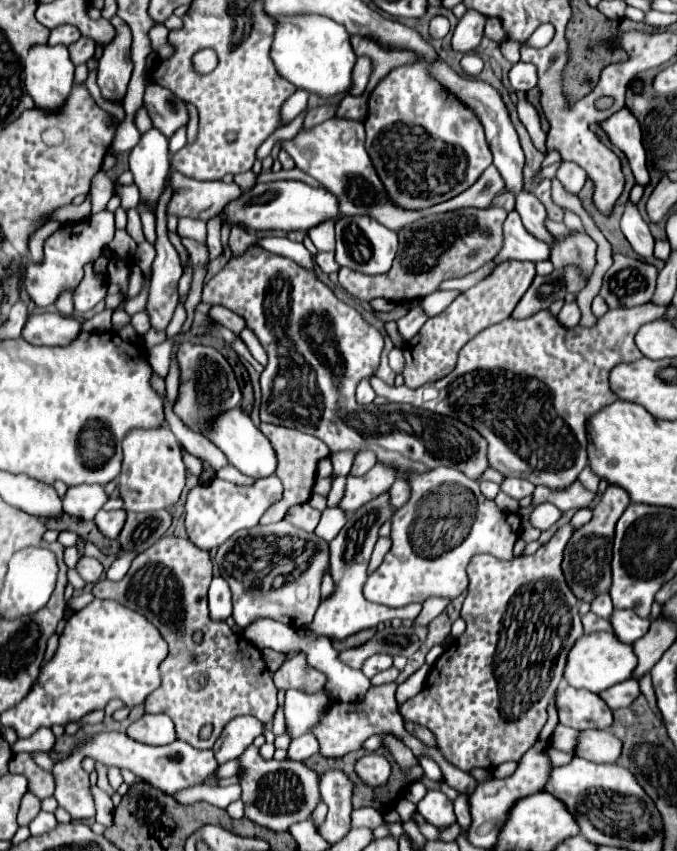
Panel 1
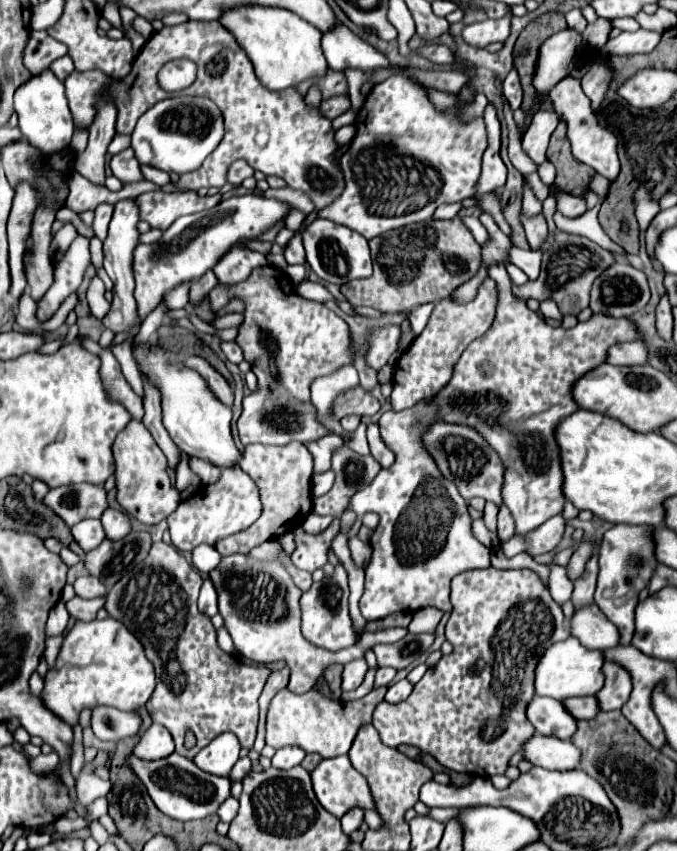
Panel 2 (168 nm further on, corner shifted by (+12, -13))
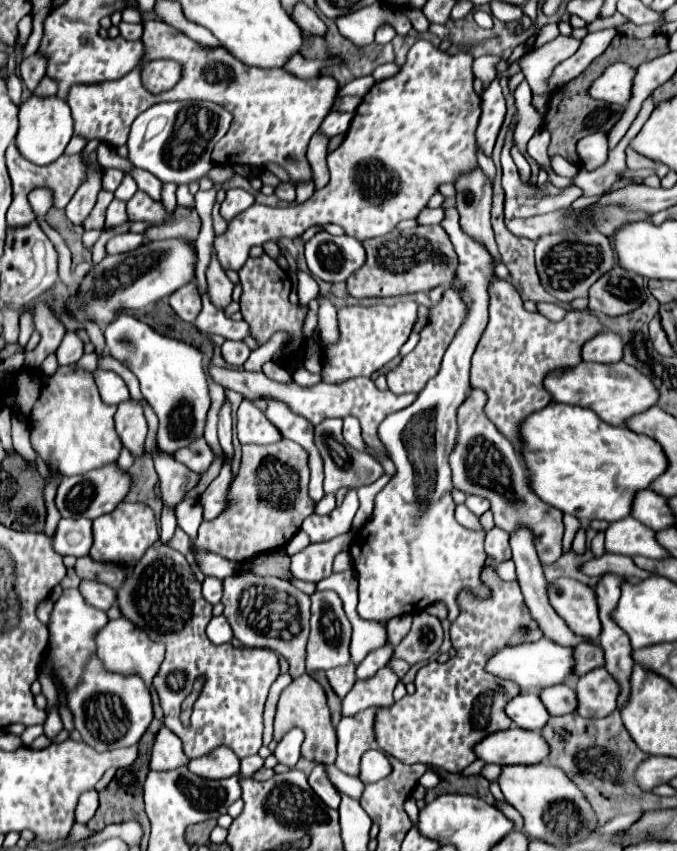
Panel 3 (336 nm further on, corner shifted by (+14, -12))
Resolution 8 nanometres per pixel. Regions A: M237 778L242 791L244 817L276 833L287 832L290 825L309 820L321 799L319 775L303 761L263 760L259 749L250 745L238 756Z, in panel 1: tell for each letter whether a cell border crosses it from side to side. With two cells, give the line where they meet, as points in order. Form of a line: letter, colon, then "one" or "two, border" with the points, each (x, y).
A: one

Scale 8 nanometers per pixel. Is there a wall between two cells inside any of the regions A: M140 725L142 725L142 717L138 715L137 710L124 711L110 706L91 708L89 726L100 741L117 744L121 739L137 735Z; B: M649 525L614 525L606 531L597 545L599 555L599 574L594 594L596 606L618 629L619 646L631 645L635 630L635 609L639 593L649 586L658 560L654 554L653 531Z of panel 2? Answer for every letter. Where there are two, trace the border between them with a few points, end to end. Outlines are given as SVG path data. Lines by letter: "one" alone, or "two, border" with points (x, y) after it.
A: one
B: one

